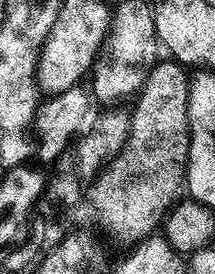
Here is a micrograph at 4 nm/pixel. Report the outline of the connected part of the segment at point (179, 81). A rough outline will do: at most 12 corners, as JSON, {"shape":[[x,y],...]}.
{"shape":[[160,59],[131,134],[90,181],[95,220],[131,246],[185,188],[189,72]]}

